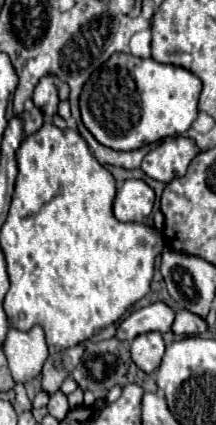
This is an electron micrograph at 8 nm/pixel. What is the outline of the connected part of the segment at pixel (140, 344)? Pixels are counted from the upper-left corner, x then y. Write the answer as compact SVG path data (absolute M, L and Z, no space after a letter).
M160 332L140 334L132 340L132 360L136 366L148 374L152 374L164 356L164 340Z

